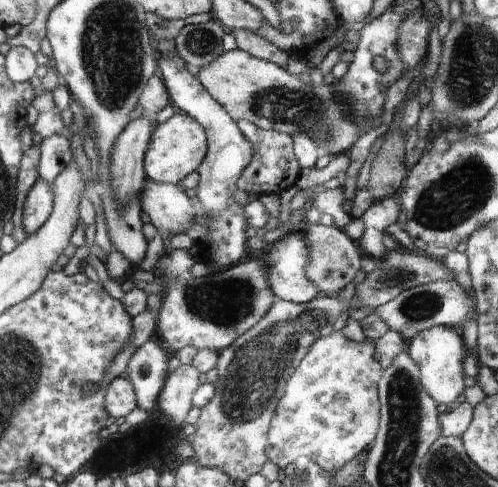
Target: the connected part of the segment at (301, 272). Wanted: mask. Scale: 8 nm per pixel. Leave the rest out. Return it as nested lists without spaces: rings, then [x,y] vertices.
[[[299,227],[268,246],[271,266],[268,282],[276,298],[304,304],[314,300],[318,286],[306,278],[308,242]]]

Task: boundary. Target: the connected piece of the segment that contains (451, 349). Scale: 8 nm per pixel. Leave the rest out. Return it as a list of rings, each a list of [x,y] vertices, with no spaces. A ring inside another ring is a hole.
[[[434,326],[420,331],[410,342],[408,354],[418,364],[420,382],[424,390],[438,402],[447,405],[454,402],[464,390],[464,344],[455,328],[448,326]]]

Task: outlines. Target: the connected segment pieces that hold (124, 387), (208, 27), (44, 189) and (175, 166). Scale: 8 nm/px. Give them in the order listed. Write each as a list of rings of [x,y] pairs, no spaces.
[[[116,377],[106,387],[106,408],[114,417],[126,416],[138,406],[134,386],[128,378]]]
[[[215,18],[209,22],[185,25],[175,38],[178,55],[191,69],[198,70],[225,52],[222,40],[226,31]]]
[[[39,178],[38,182],[30,188],[24,203],[24,218],[22,220],[26,236],[36,234],[54,212],[54,196],[52,184],[48,184],[42,178]]]
[[[176,110],[174,116],[163,123],[155,124],[151,134],[150,144],[144,157],[144,168],[147,178],[152,182],[168,182],[180,185],[180,180],[190,172],[198,170],[206,154],[206,135],[200,123],[182,111]]]

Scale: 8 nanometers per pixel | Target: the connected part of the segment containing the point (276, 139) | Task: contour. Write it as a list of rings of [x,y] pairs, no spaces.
[[[244,119],[239,120],[238,125],[244,138],[252,144],[254,151],[251,164],[243,170],[243,174],[239,178],[238,188],[249,195],[259,196],[268,194],[268,192],[282,192],[282,190],[288,190],[290,186],[294,186],[298,180],[300,166],[298,166],[299,160],[295,157],[294,139],[291,135],[280,131],[261,129]]]

